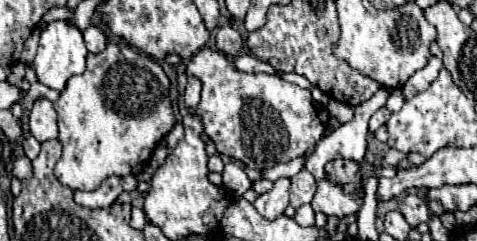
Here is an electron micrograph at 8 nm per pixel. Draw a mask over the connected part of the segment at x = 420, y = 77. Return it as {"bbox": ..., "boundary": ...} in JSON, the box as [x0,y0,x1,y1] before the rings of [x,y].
{"bbox":[402,57,442,99],"boundary":[[[430,57],[430,61],[426,63],[426,67],[418,69],[418,71],[404,83],[404,87],[402,87],[404,99],[410,99],[410,97],[414,97],[416,93],[424,91],[424,89],[436,79],[436,73],[438,73],[440,69],[442,69],[442,61],[436,59],[436,57]]]}

